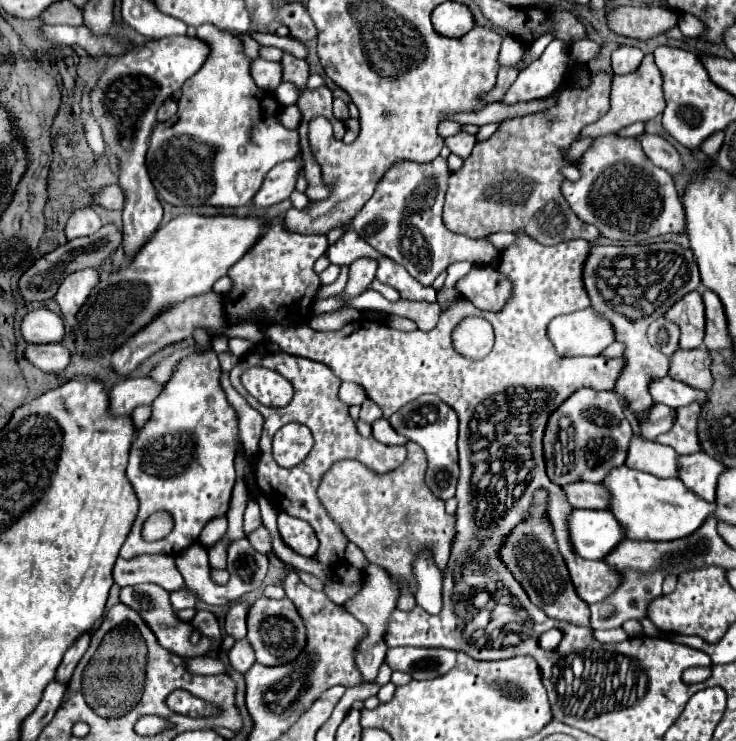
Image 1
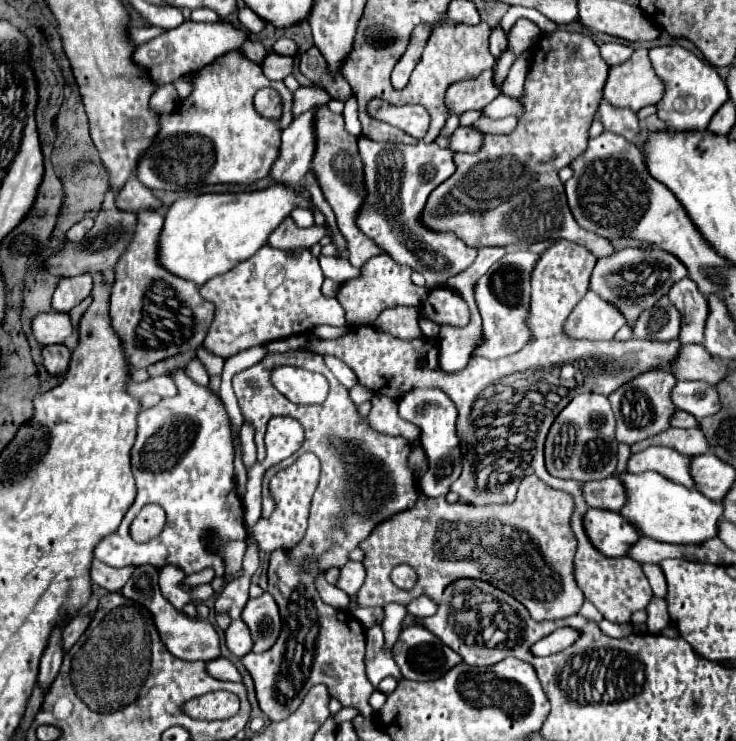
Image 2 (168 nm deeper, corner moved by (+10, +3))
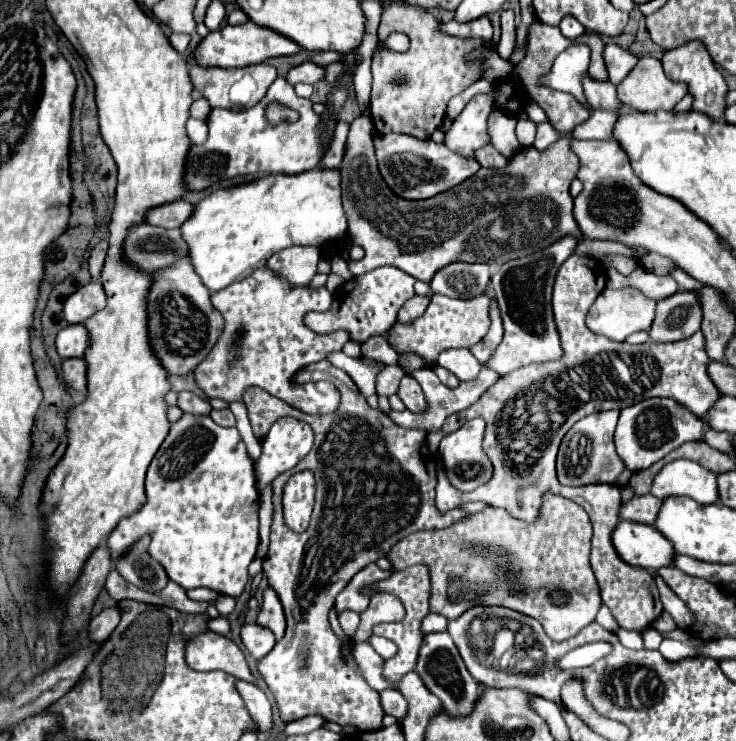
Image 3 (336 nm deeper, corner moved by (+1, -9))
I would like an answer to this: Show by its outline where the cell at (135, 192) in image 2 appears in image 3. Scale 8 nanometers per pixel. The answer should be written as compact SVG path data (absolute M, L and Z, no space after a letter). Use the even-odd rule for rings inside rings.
M177 200L177 202L171 202L171 204L151 210L147 214L147 222L153 226L161 226L161 228L181 228L183 222L189 220L193 208L195 206L185 200Z

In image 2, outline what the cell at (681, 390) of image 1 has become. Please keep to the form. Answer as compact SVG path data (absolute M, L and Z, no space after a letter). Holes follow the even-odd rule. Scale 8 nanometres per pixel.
M676 382L670 398L676 408L696 416L698 420L712 416L720 408L716 388L706 382Z

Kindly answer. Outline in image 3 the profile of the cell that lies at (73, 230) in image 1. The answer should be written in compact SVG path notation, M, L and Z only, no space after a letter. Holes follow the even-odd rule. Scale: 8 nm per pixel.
M103 240L103 242L99 242L99 244L93 248L93 252L91 252L91 256L89 256L89 272L91 272L93 280L99 280L99 274L101 274L105 256L107 256L107 248L109 248L109 244L107 244L107 240Z

